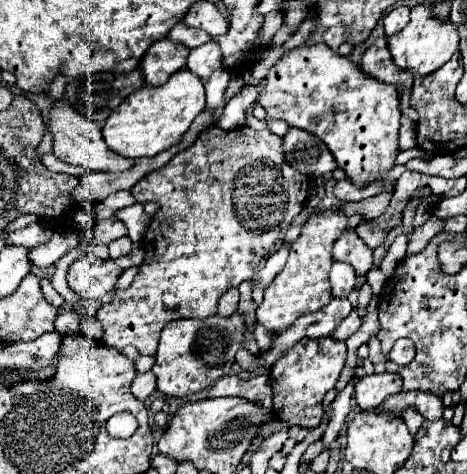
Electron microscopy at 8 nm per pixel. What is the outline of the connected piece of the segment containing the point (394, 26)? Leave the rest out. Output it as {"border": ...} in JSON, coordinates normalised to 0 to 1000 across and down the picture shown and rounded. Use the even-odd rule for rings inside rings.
{"border":[[[844,15],[831,32],[822,32],[822,70],[835,78],[865,61],[878,44],[878,19],[874,15]]]}

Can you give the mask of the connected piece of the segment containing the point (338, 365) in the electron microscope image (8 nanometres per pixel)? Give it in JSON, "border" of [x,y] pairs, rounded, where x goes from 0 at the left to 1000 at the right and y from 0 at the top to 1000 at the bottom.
{"border":[[[711,711],[642,715],[625,736],[600,749],[582,770],[578,812],[587,829],[587,867],[617,897],[672,905],[690,892],[694,833],[717,819],[741,766],[741,724]]]}

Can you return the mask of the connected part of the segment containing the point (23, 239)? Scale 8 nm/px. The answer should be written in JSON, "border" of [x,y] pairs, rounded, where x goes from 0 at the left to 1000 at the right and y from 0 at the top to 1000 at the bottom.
{"border":[[[77,466],[73,475],[60,475],[51,483],[39,483],[30,492],[17,496],[17,517],[51,517],[51,521],[77,521],[77,517],[90,517],[103,508],[103,500],[111,500],[111,483],[107,479],[94,479],[86,466]]]}

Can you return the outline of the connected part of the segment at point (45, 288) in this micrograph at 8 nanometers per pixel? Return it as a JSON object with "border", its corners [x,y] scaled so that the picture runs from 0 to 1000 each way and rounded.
{"border":[[[90,584],[86,589],[86,601],[90,601],[90,618],[99,627],[99,635],[116,648],[128,648],[137,641],[137,631],[124,622],[124,614],[111,605],[111,593],[103,584]]]}

